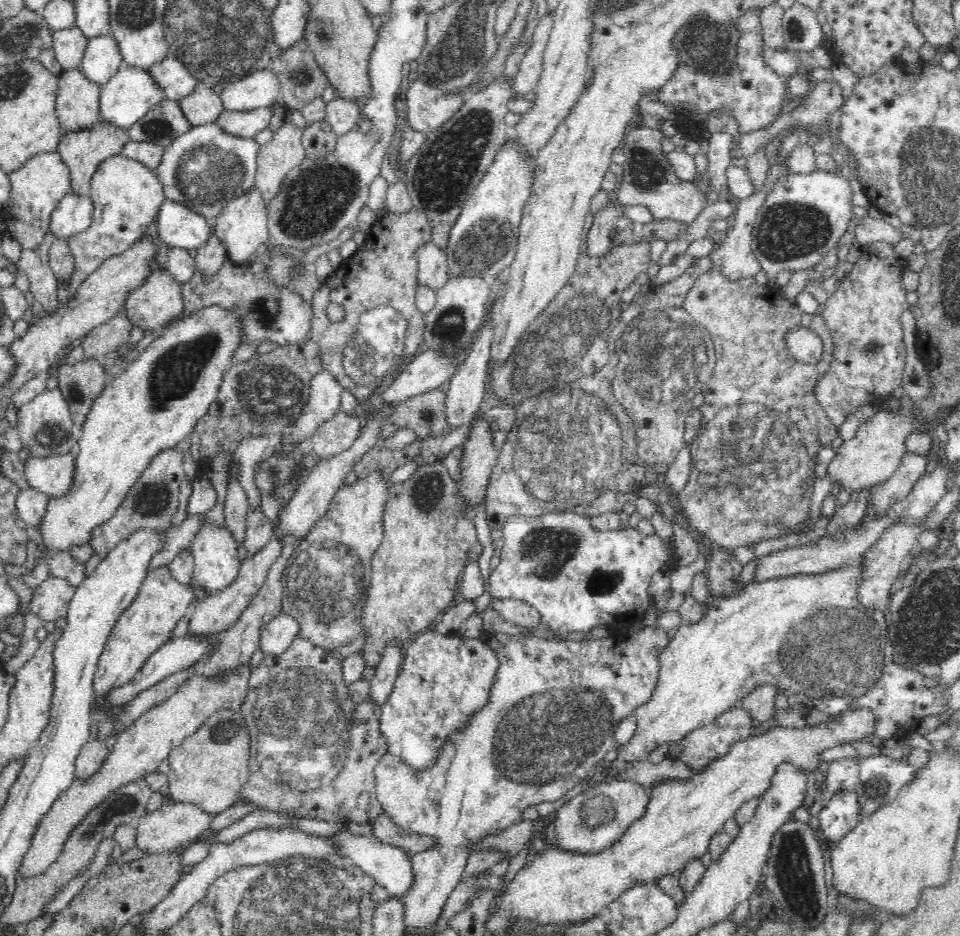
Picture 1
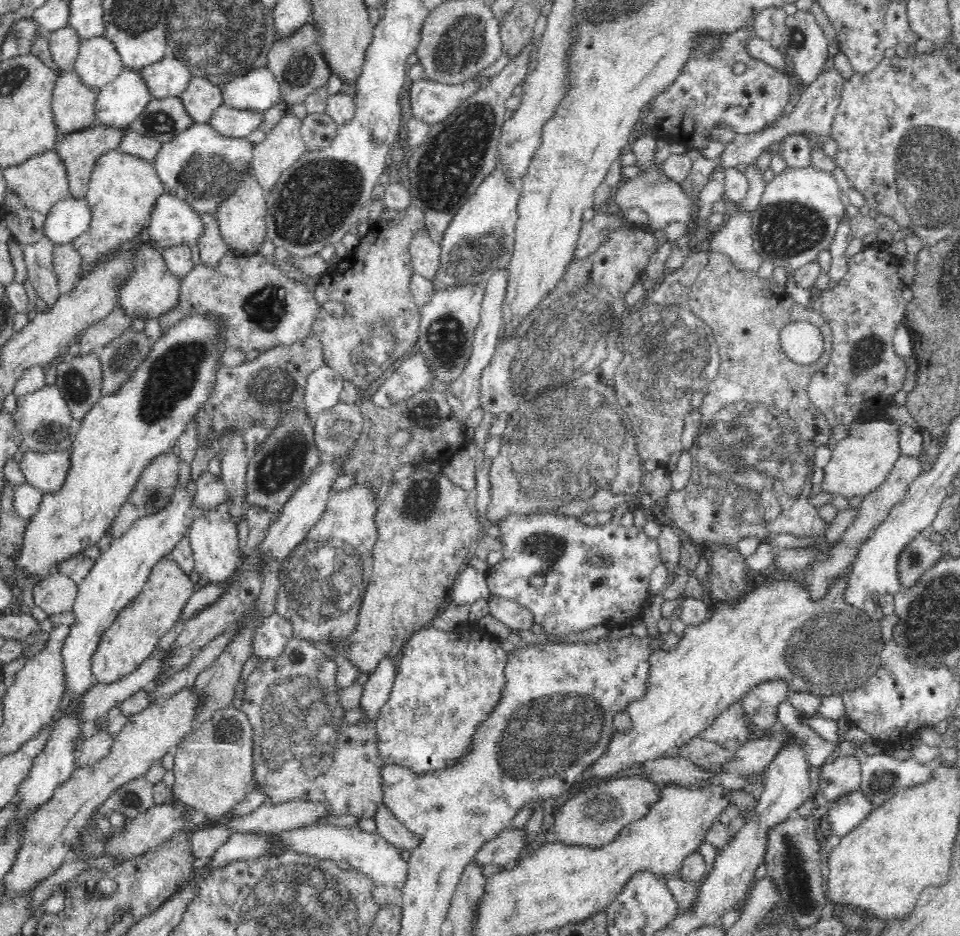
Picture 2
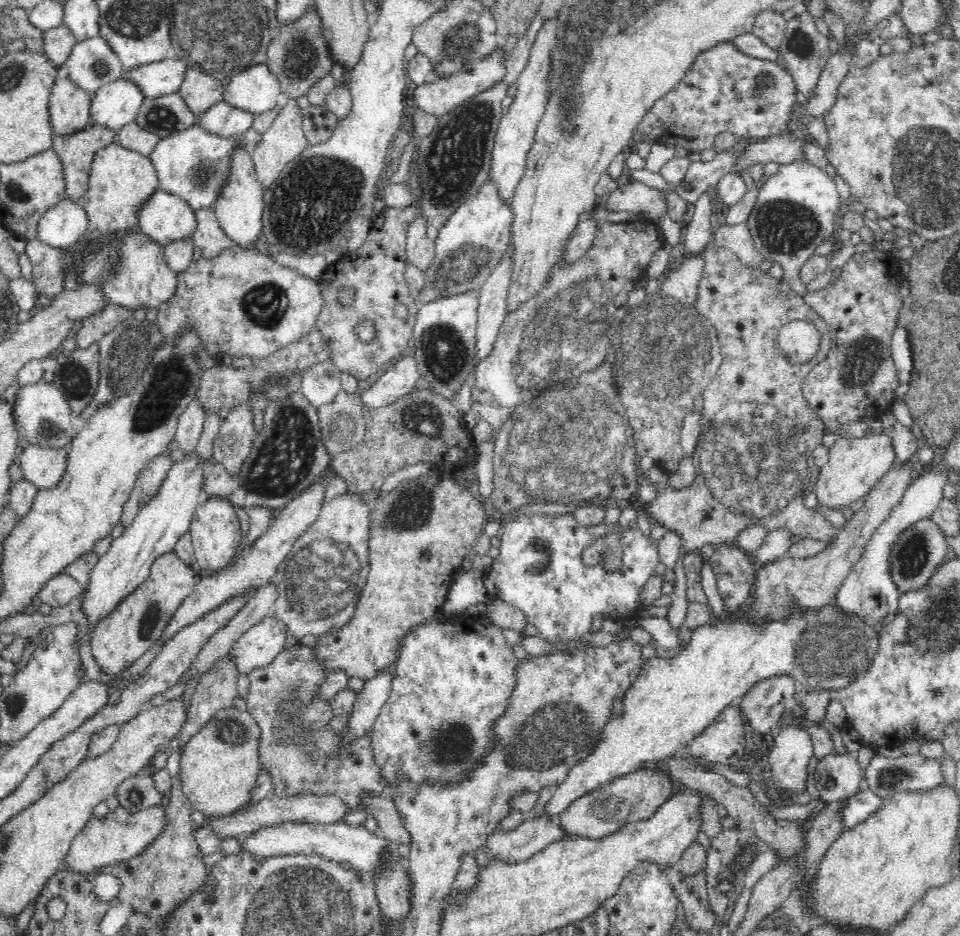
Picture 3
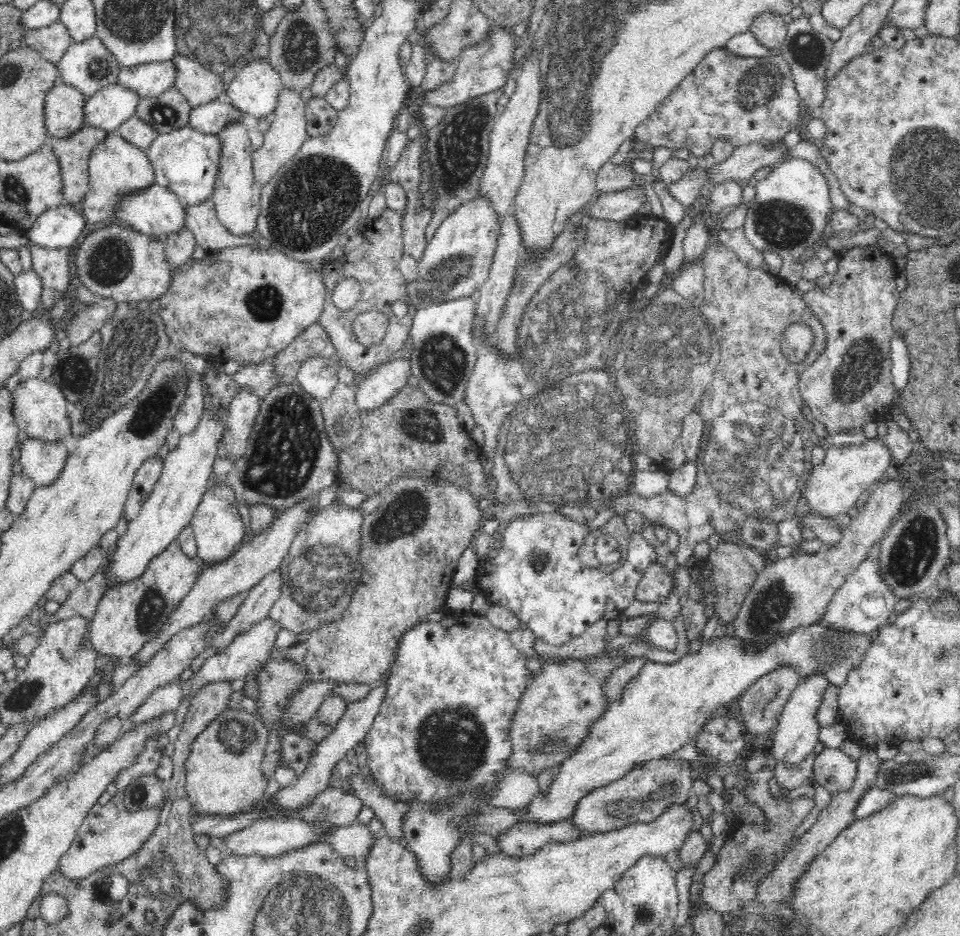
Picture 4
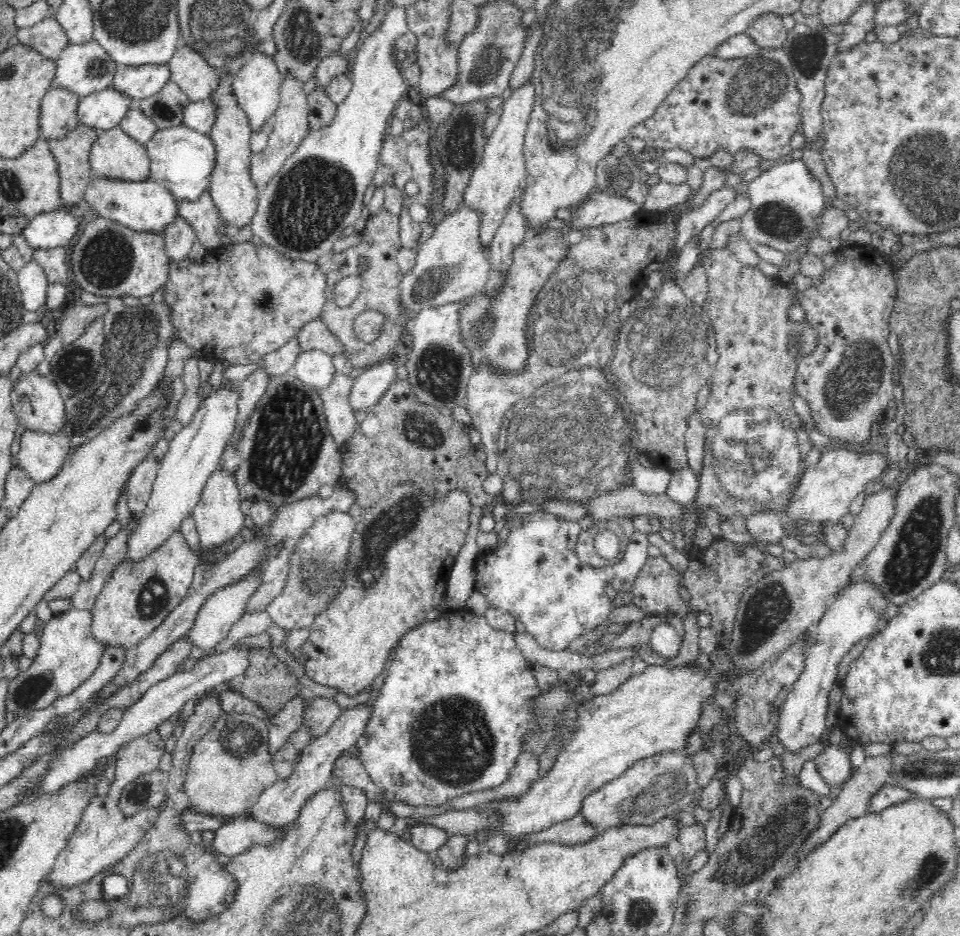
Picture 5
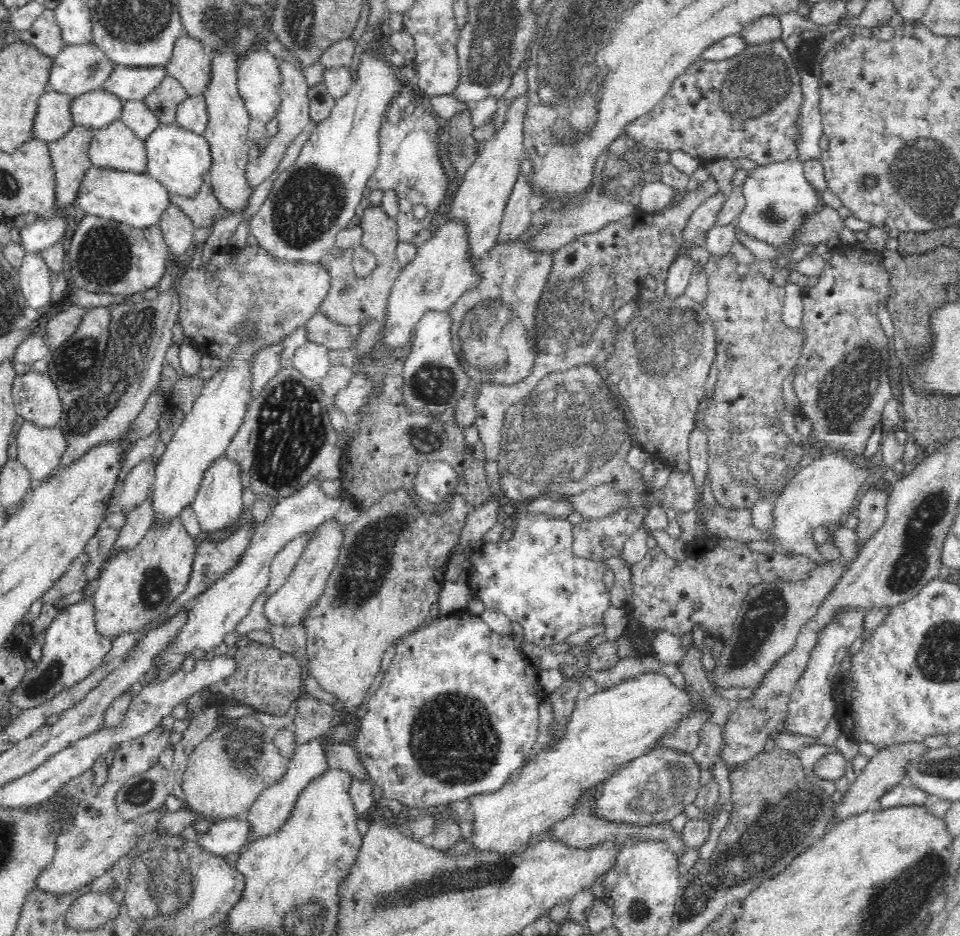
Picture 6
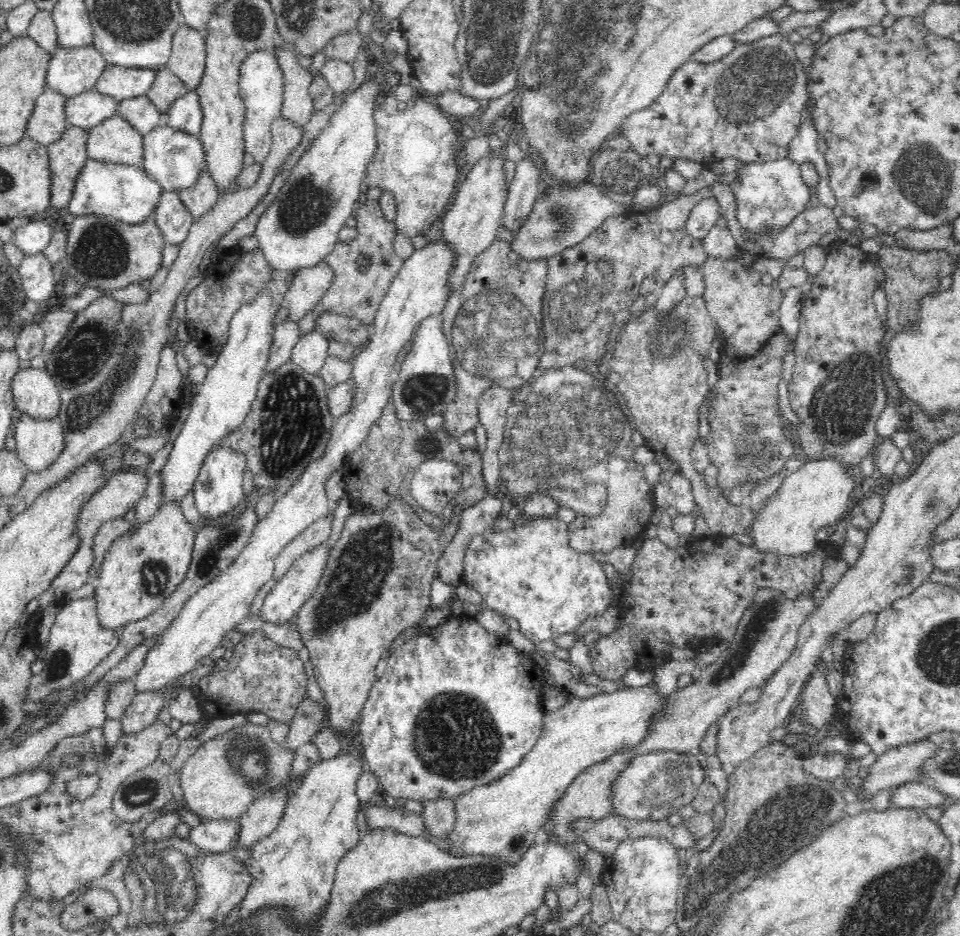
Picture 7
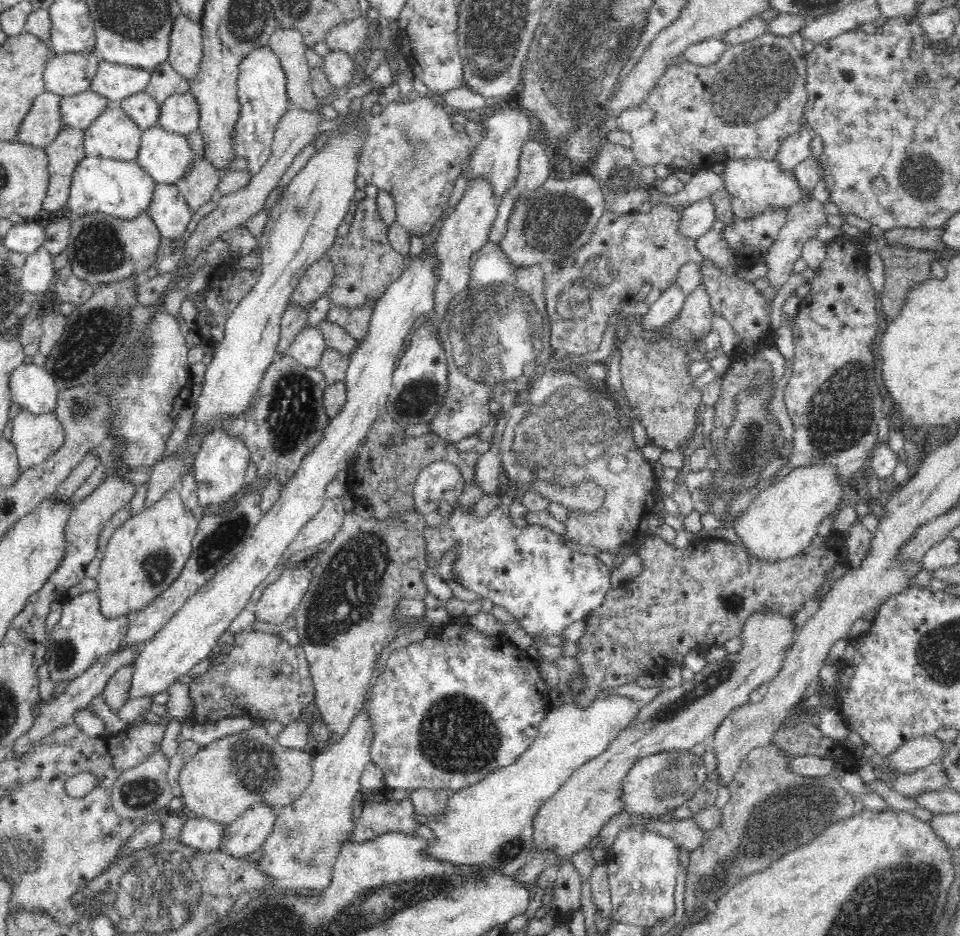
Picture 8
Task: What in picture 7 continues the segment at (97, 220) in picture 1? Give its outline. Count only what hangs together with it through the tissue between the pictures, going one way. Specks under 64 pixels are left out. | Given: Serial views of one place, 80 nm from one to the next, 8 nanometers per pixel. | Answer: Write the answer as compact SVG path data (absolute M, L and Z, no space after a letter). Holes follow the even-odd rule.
M119 112L88 130L88 157L142 168L143 137Z

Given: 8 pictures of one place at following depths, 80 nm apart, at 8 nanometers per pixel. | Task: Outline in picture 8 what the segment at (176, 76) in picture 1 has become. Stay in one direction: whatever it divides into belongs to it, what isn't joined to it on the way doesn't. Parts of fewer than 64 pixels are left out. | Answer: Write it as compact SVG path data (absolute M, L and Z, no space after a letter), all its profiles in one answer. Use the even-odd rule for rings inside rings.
M103 60L90 82L89 90L104 97L109 104L114 104L144 92L150 76L150 71Z

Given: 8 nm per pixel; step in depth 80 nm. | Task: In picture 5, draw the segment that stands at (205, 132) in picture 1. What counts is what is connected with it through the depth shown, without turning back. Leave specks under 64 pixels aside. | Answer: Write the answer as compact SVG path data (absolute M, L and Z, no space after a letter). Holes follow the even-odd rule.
M180 124L158 129L145 148L149 156L149 176L164 185L176 199L192 202L209 188L216 151L208 135L199 134Z

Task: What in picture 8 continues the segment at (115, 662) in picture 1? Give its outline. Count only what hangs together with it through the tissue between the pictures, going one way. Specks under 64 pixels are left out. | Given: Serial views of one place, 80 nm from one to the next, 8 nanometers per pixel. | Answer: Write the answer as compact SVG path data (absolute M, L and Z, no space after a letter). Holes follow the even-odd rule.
M174 487L116 528L101 555L96 578L102 613L107 618L132 615L166 590L190 558L198 523L197 513L185 505L179 487Z

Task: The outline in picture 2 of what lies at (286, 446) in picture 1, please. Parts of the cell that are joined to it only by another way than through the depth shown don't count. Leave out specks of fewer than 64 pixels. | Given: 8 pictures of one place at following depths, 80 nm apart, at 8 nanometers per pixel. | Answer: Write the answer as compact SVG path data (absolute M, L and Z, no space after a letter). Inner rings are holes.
M319 364L311 368L303 396L303 404L310 417L316 419L318 414L326 412L340 400L342 382L342 374L330 369L328 365Z

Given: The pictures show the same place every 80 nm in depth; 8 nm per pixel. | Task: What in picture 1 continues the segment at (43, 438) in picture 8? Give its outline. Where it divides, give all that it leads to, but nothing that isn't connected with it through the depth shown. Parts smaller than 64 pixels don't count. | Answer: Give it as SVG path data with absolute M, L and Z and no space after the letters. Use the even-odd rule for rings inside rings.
M64 453L59 455L30 455L24 463L24 474L28 484L46 496L63 495L71 485L74 472L74 456Z

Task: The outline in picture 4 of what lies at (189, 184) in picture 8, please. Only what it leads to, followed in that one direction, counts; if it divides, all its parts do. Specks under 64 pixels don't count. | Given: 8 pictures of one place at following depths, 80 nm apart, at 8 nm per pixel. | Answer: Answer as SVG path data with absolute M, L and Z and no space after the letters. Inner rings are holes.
M211 197L194 205L185 205L185 226L194 233L196 244L201 246L206 254L217 252L223 248L236 248L248 245L253 248L259 246L257 238L251 235L234 235L220 223Z

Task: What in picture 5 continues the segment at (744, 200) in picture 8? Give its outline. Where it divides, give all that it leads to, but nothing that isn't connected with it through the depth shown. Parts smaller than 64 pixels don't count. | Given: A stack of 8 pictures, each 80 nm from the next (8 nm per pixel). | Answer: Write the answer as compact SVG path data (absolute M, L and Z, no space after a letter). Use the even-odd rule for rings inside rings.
M799 156L760 172L760 176L748 183L747 191L750 209L740 219L739 232L752 245L764 244L785 253L808 244L814 236L816 221L829 205Z

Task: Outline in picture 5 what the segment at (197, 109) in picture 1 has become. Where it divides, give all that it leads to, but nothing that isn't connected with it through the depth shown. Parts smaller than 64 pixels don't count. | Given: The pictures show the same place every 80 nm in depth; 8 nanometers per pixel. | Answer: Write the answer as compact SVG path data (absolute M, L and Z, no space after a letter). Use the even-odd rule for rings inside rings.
M180 43L167 63L170 80L180 86L189 101L210 99L218 86L215 67L206 61L206 56L193 44Z

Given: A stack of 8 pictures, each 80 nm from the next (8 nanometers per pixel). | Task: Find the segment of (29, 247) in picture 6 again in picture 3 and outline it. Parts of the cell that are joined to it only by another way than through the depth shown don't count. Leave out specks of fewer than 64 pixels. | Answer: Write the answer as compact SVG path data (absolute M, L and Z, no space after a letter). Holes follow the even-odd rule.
M66 198L57 206L54 206L54 208L49 209L42 218L40 218L37 229L35 230L35 236L40 242L48 246L69 250L84 236L88 222L88 216L80 202L74 203Z

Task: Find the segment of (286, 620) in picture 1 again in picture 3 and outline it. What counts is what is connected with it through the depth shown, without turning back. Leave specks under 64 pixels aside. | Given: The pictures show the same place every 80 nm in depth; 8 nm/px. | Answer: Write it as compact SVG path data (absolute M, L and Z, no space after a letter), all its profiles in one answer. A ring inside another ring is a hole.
M268 616L234 641L226 656L222 657L227 657L237 674L248 675L254 668L266 666L282 651L288 635L284 623Z

